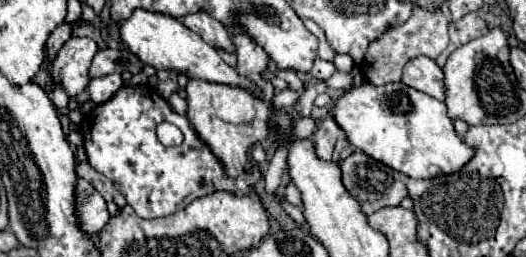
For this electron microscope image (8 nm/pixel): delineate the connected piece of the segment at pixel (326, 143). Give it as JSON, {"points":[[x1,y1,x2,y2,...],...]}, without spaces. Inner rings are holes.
{"points":[[330,116,326,120,322,120,322,124,318,124,318,130,312,136,312,142,314,142,314,148,316,148,316,156,320,160,326,160,326,162,332,160,334,144,336,144,336,138,338,138,340,132,342,130,338,128,338,124]]}

